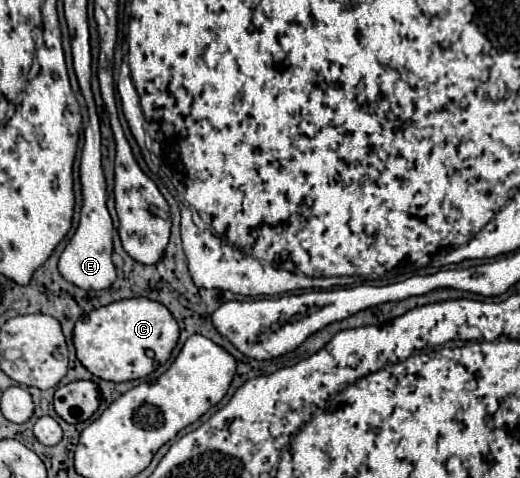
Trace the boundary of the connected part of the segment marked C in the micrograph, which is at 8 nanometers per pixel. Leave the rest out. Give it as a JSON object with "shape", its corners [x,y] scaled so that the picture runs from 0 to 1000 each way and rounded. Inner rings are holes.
{"shape":[[[260,621],[190,642],[144,676],[140,722],[156,764],[183,789],[233,801],[294,780],[340,722],[344,680],[325,646],[302,630]]]}

